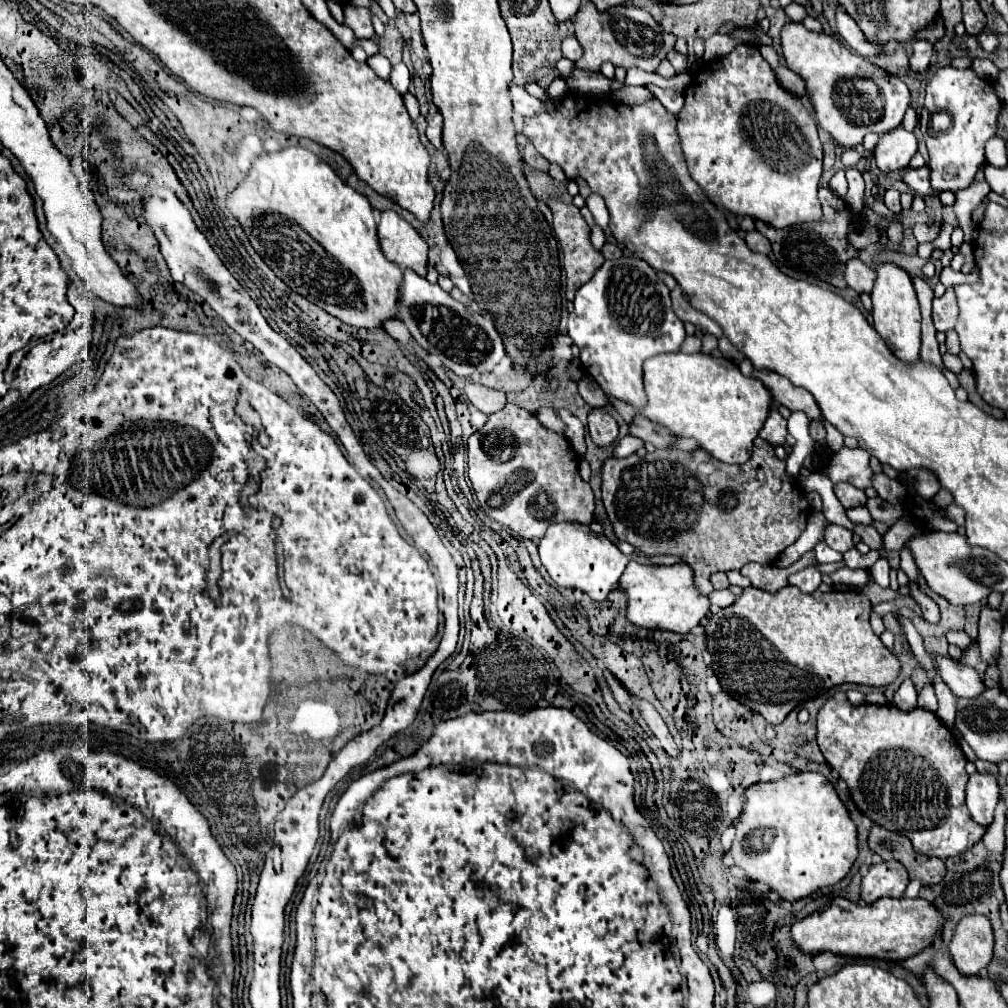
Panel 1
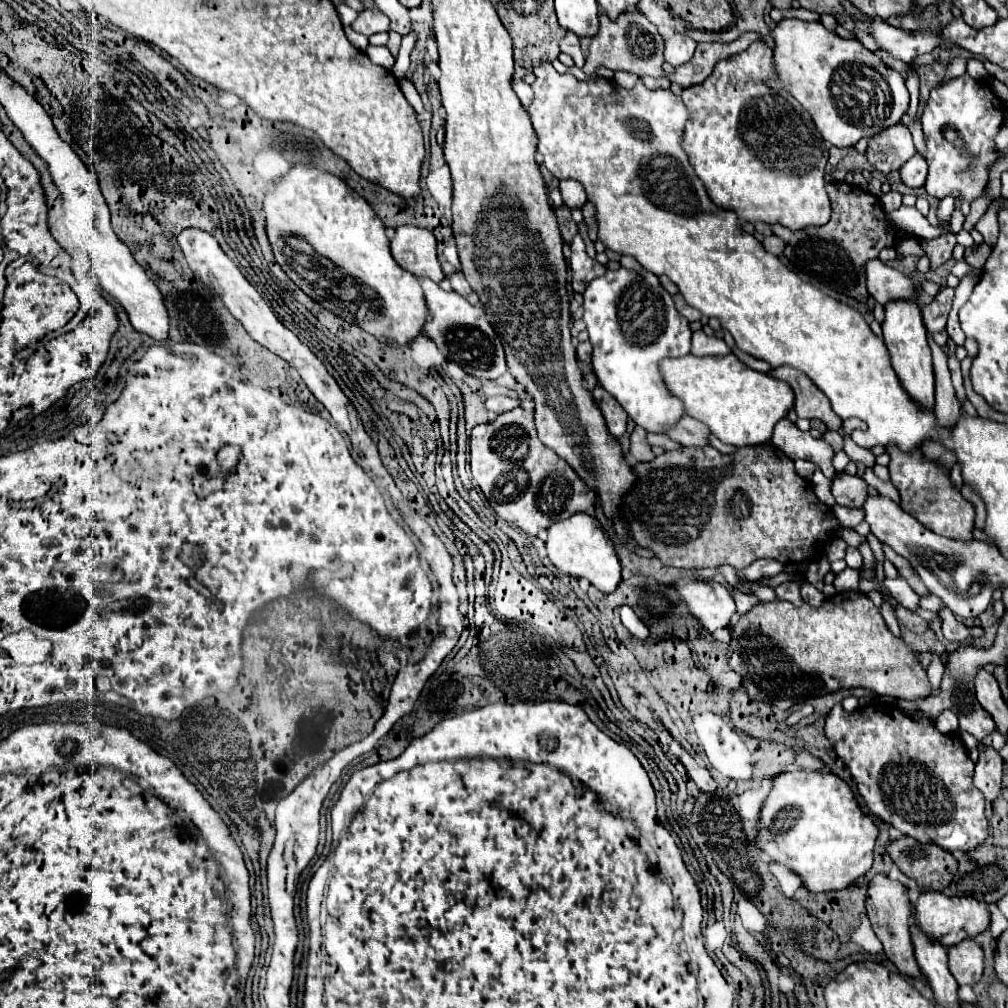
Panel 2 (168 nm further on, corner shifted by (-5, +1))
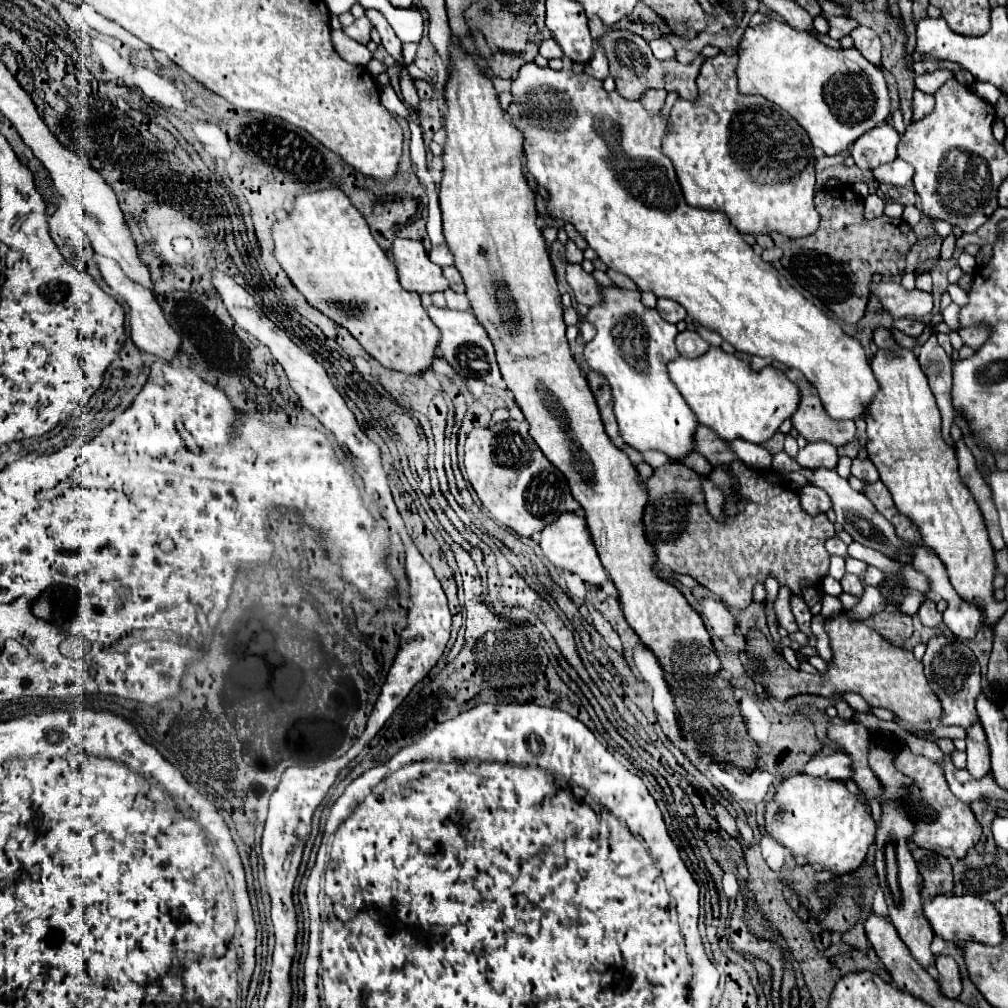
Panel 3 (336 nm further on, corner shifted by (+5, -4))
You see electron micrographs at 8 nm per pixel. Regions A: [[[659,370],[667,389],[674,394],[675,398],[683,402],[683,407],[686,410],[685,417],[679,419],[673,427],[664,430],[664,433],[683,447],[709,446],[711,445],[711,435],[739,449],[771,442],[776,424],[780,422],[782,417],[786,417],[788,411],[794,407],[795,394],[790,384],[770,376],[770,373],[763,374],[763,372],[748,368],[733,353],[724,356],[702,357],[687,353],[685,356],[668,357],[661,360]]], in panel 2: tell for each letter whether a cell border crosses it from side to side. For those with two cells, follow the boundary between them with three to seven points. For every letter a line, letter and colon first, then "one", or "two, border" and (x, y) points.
A: two, border (686, 415), (701, 421), (711, 434)

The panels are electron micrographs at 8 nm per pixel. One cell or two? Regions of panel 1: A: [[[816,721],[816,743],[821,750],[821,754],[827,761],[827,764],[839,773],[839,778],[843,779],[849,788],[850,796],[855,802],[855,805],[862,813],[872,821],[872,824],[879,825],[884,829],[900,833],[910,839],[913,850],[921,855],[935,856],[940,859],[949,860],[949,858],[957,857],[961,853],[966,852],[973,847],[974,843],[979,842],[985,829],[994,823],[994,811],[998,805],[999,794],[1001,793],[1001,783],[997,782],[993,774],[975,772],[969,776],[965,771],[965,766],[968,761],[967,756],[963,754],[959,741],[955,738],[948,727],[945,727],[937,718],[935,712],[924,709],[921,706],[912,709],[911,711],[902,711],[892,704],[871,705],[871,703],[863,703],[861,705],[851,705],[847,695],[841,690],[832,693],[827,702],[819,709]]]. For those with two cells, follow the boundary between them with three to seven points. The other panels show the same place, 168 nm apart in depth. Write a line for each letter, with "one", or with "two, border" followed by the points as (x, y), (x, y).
A: two, border (969, 776), (965, 788), (965, 806), (970, 816), (985, 828)

